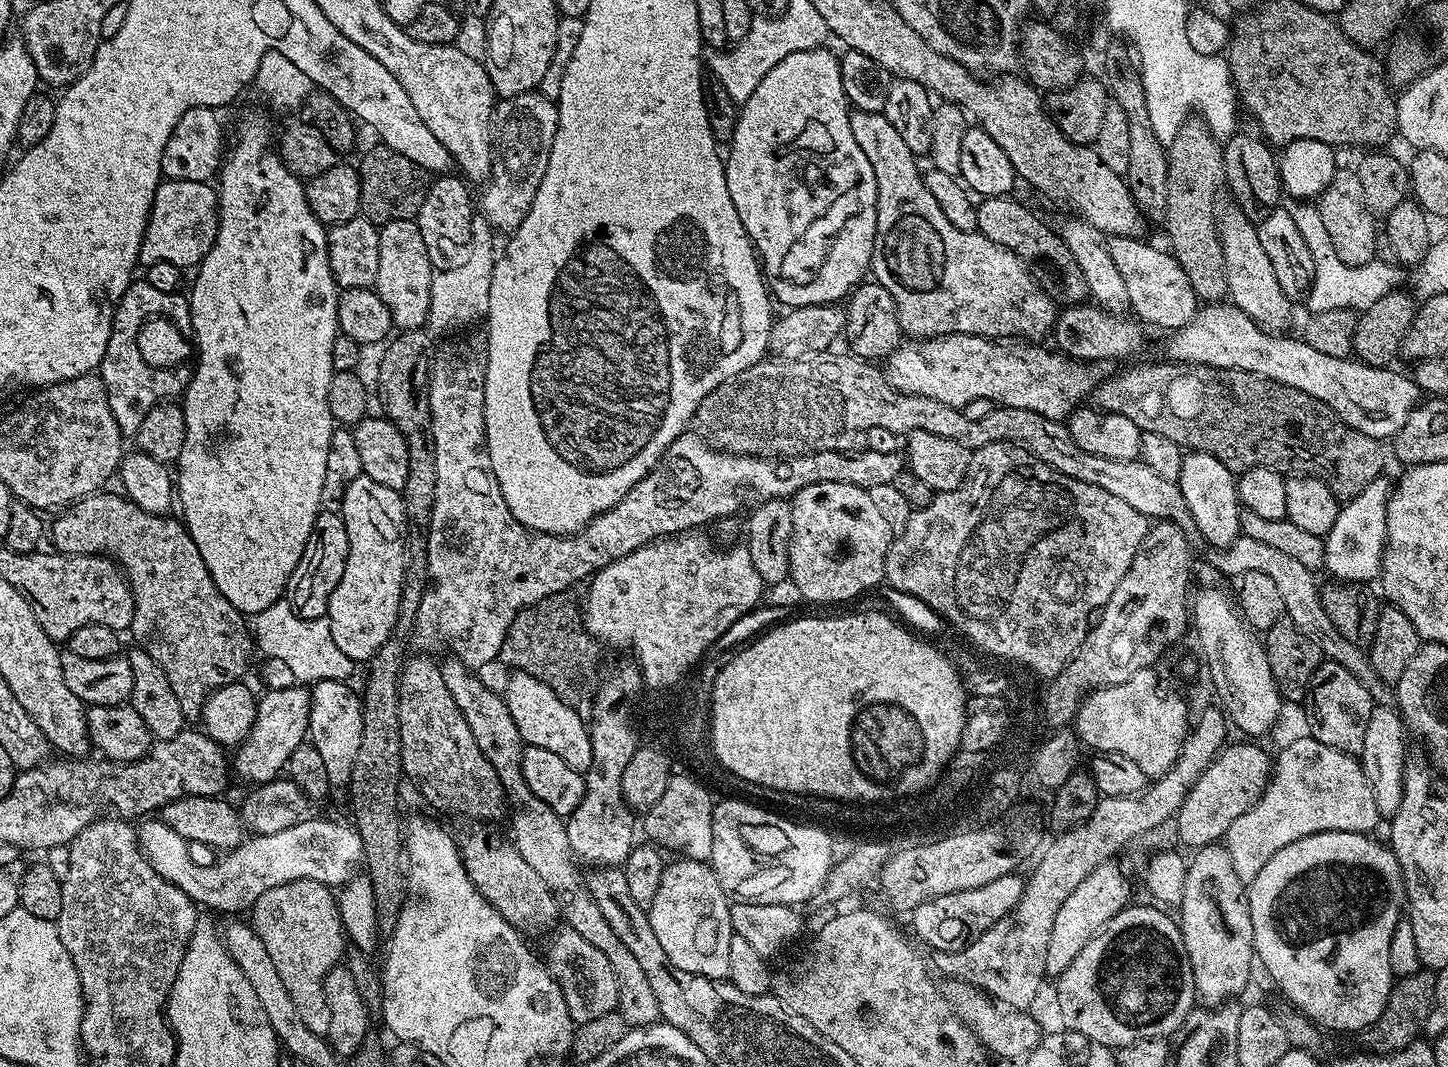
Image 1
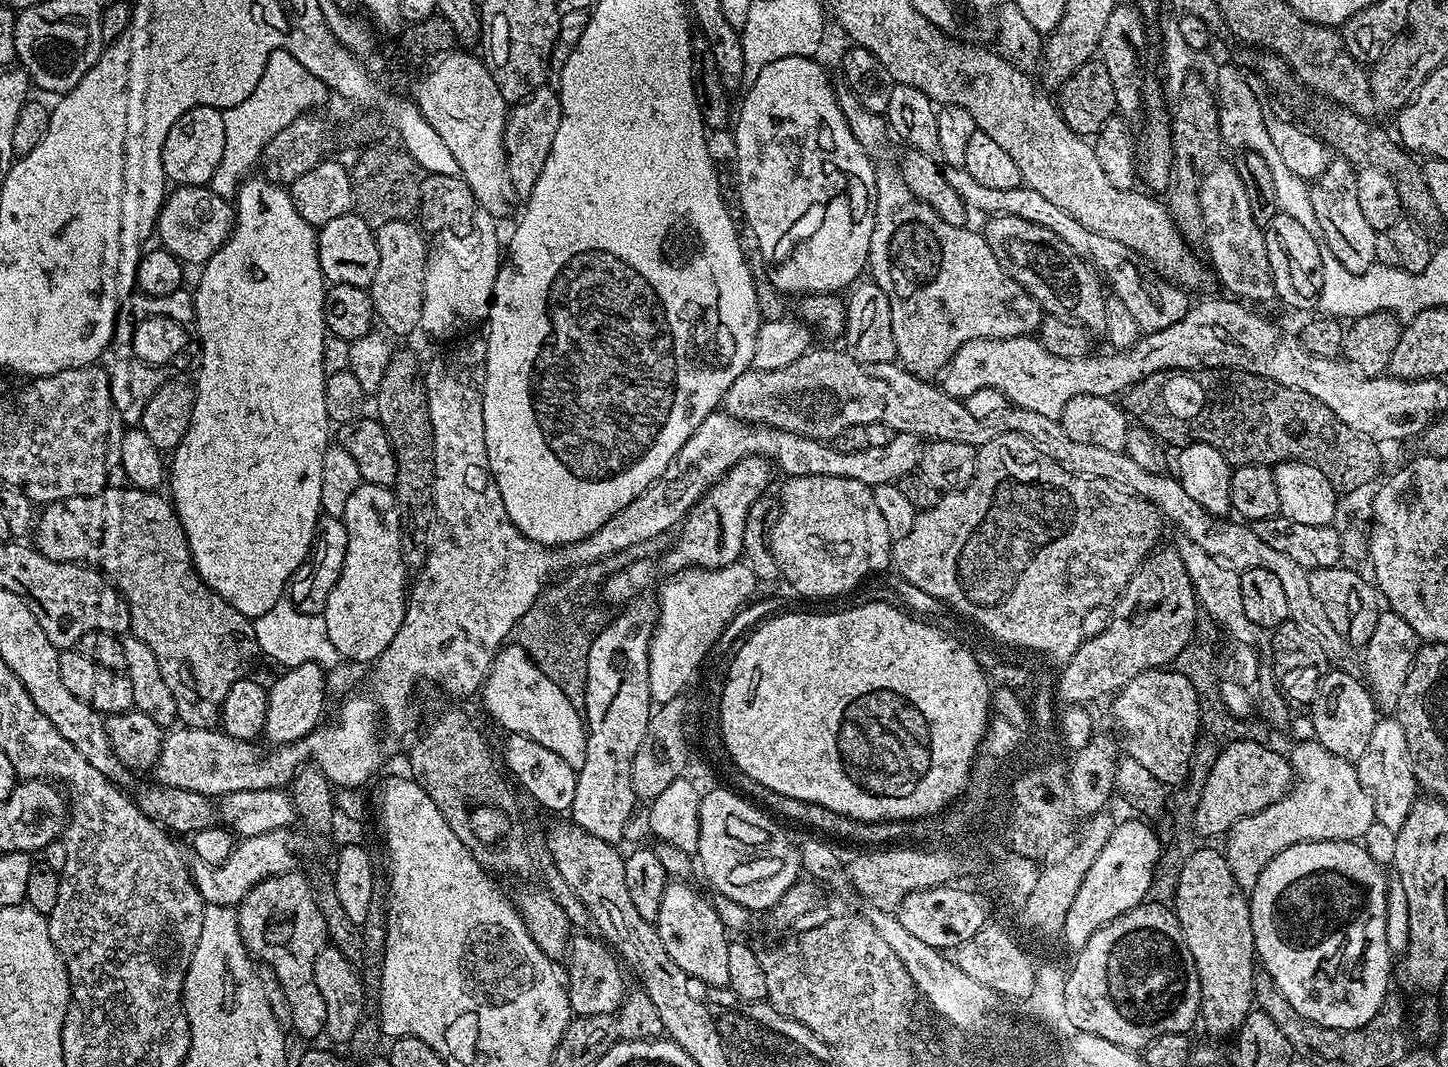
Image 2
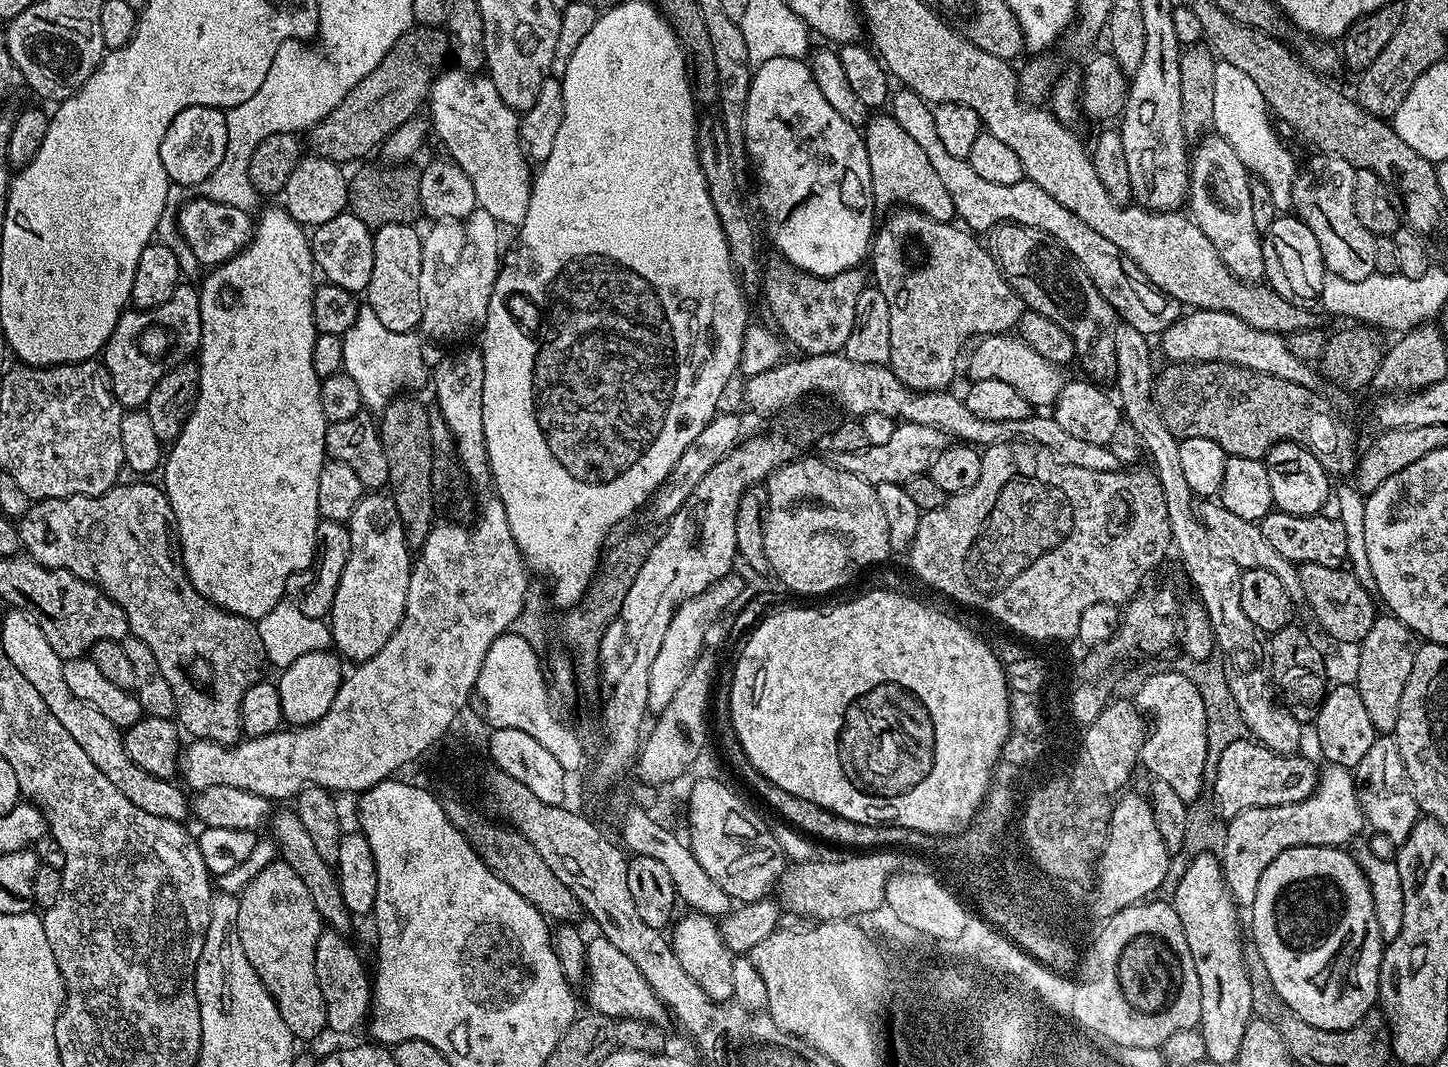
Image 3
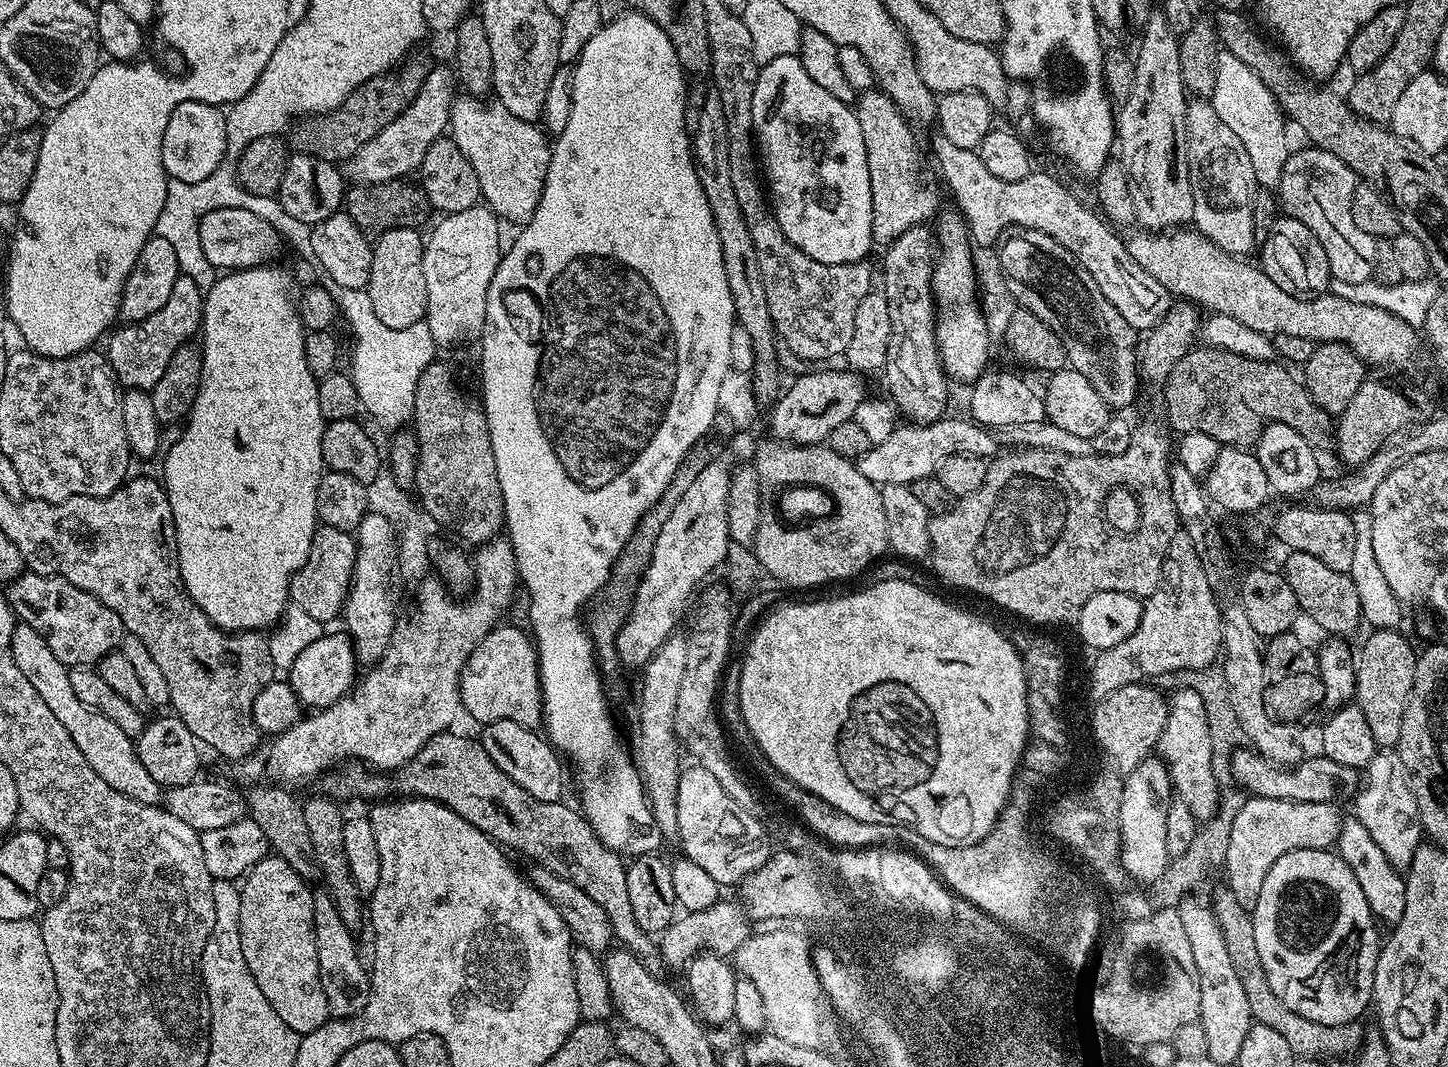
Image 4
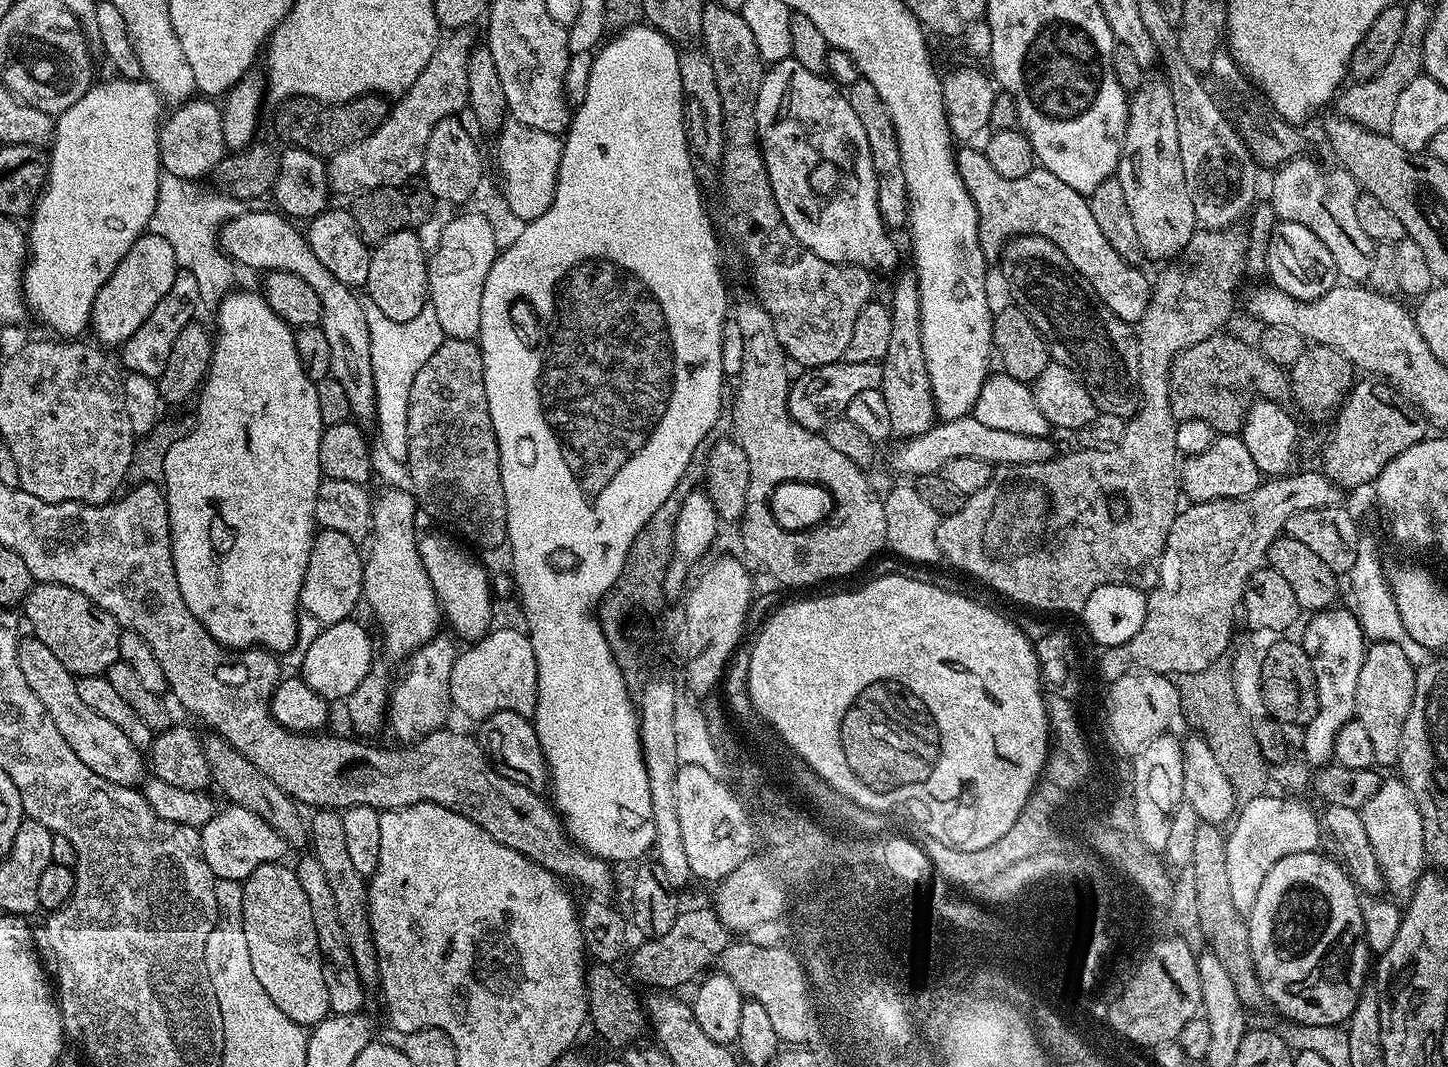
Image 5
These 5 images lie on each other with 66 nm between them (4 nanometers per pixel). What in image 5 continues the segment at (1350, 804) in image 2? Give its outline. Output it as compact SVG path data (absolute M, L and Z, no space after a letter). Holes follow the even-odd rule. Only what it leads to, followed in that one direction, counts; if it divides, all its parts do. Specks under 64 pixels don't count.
M1284 794L1272 795L1262 795L1243 805L1231 825L1232 833L1227 833L1224 842L1230 895L1234 902L1234 910L1241 914L1254 910L1254 901L1258 898L1258 889L1262 887L1262 881L1265 880L1266 874L1270 874L1270 870L1274 870L1274 866L1278 866L1278 862L1282 862L1282 858L1299 852L1315 852L1321 847L1321 817L1317 813L1315 816L1306 805L1299 804L1296 801L1299 799L1289 798Z

